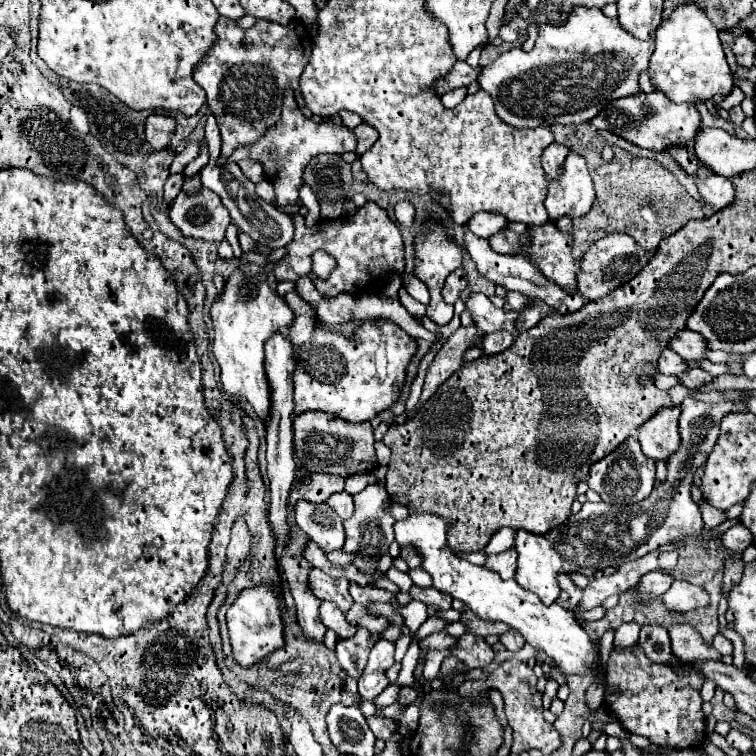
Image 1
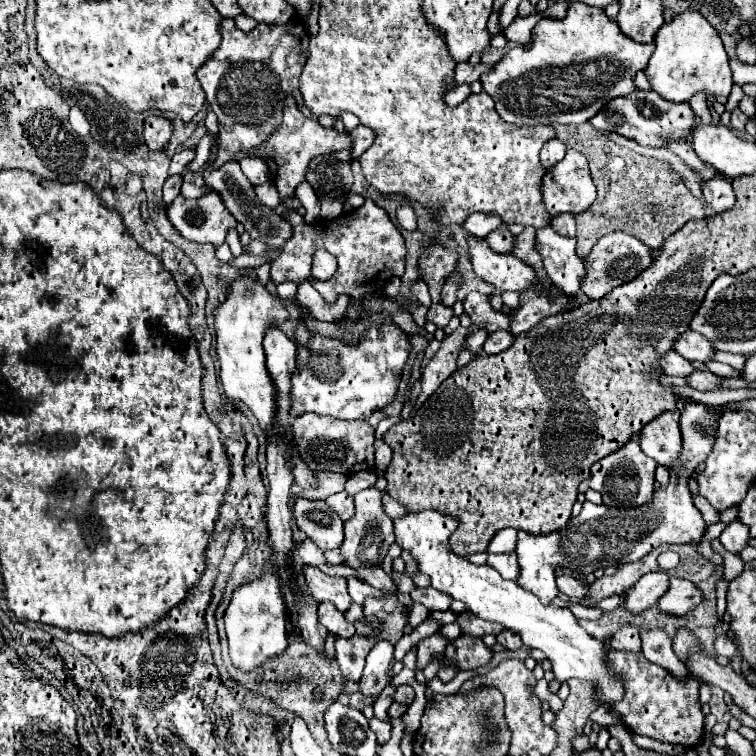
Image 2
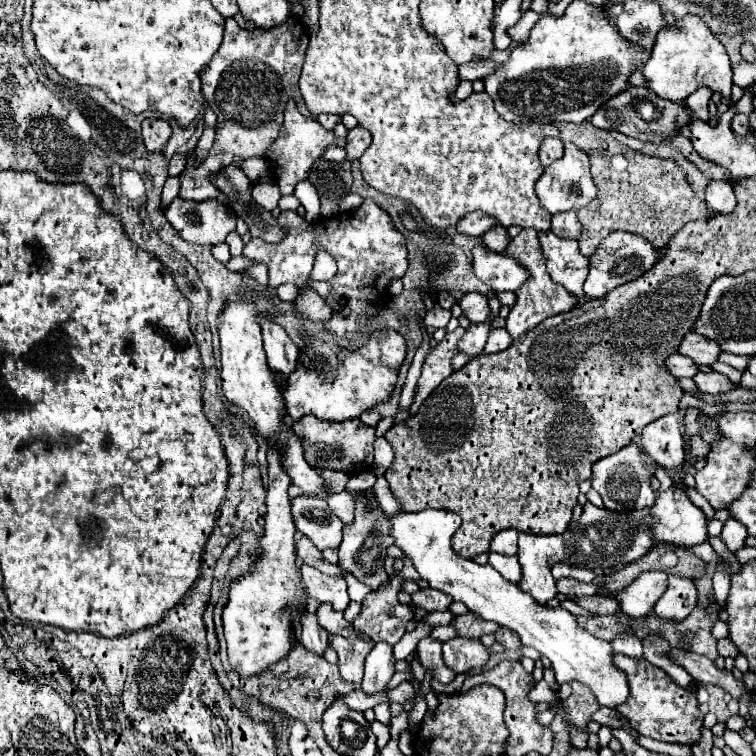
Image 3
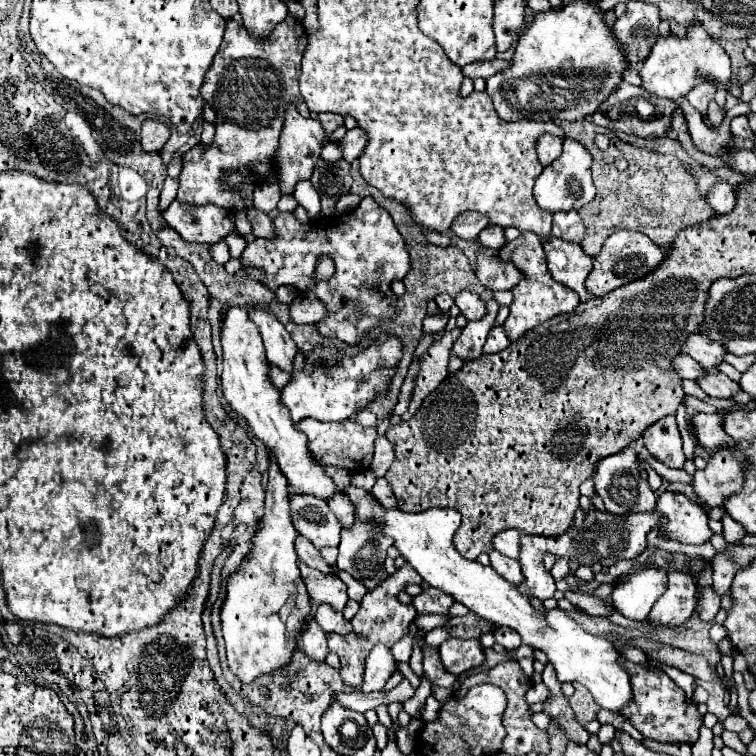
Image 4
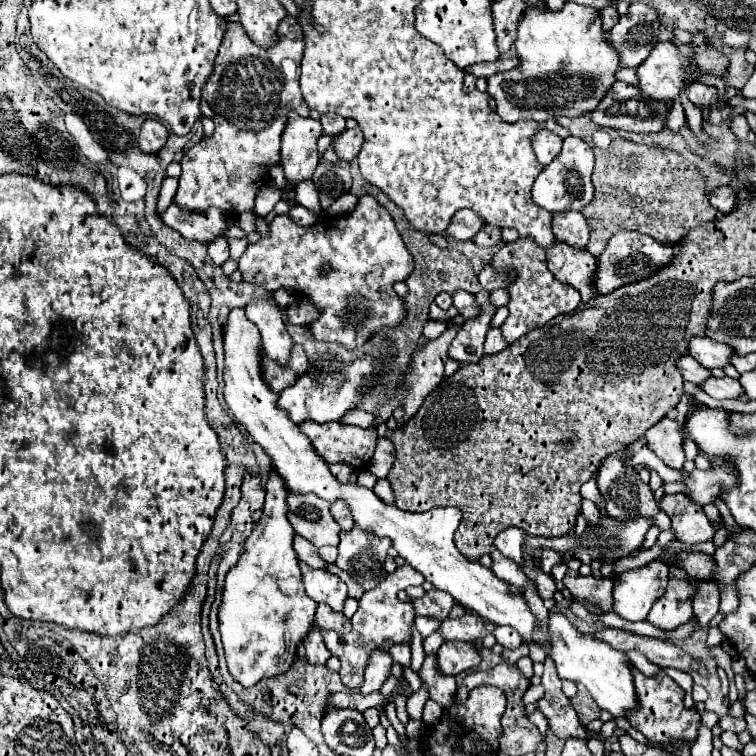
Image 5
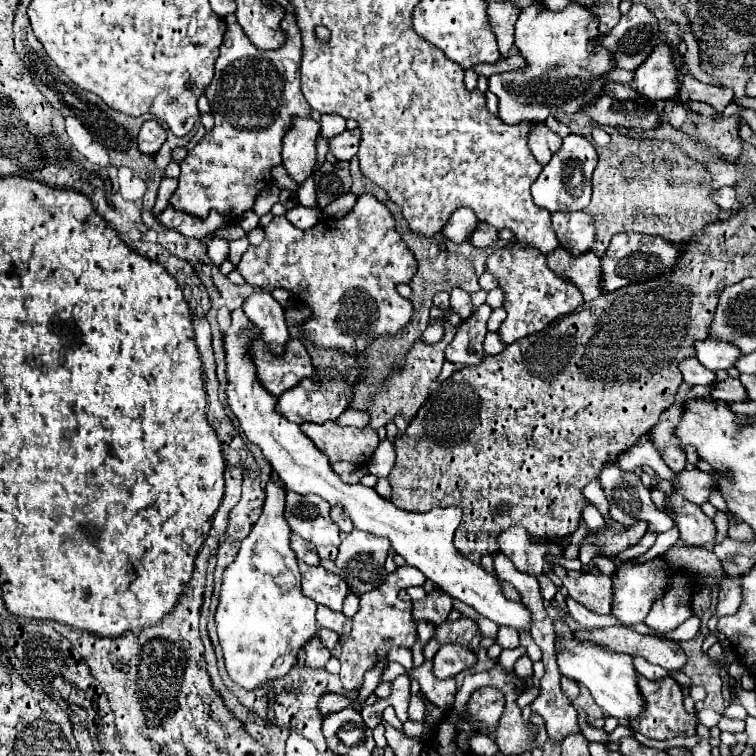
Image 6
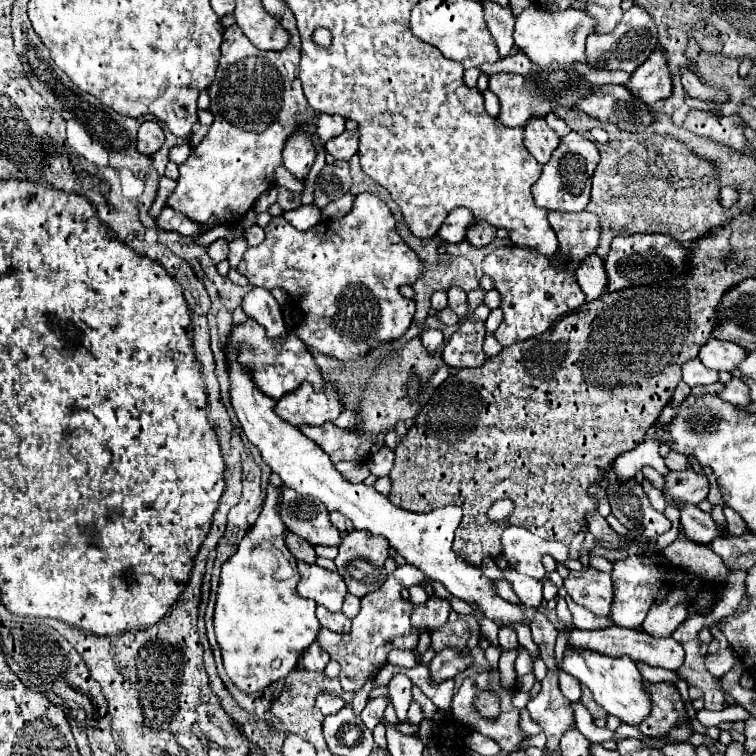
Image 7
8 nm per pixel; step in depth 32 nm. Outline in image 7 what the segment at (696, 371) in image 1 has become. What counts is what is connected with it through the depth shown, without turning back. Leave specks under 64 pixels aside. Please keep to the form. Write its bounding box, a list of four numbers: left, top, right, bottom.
[720,378,752,406]

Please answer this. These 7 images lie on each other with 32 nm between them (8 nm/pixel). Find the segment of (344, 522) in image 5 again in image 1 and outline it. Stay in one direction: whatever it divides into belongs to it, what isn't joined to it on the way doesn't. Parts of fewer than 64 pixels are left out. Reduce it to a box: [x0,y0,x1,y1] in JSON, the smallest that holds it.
[326,492,354,520]

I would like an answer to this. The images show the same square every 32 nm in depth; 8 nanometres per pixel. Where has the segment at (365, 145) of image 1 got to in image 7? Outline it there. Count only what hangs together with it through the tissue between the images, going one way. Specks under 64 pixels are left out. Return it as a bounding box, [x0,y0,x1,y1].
[326,130,358,160]

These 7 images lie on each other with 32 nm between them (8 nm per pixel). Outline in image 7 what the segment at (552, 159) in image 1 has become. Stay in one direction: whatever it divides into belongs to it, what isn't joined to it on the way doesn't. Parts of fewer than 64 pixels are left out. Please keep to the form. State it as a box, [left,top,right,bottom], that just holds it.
[524,116,560,164]

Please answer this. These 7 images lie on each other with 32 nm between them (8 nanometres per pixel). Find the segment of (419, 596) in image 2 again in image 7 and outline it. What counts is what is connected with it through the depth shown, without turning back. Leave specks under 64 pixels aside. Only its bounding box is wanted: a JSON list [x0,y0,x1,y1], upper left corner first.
[412,596,450,634]

